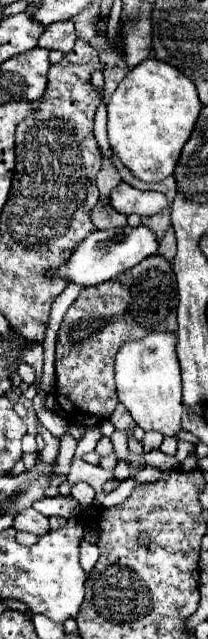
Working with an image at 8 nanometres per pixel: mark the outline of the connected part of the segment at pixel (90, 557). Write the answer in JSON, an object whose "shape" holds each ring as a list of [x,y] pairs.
{"shape":[[[83,542],[83,544],[81,544],[81,568],[83,568],[87,574],[93,570],[97,558],[99,558],[99,548],[93,546],[93,544],[89,544],[89,542]]]}

